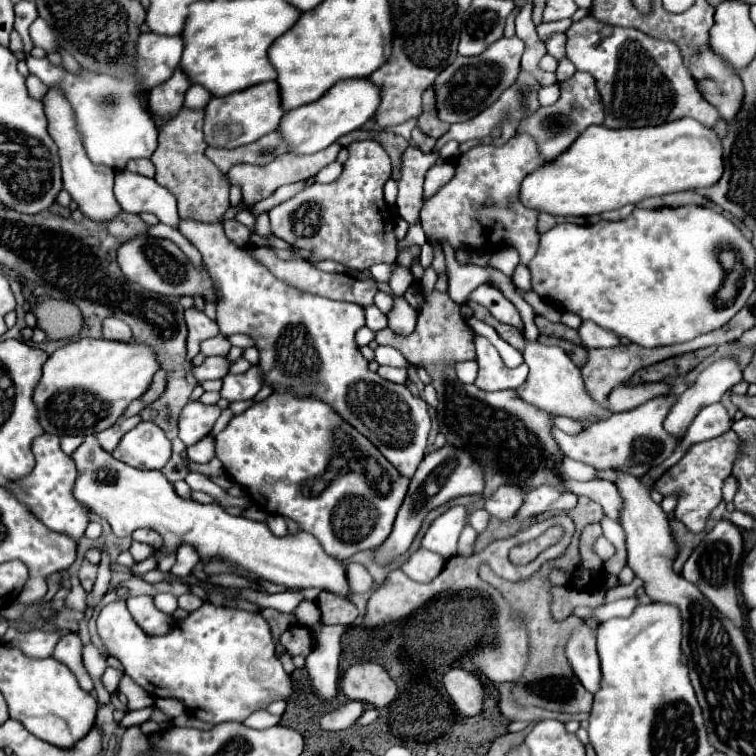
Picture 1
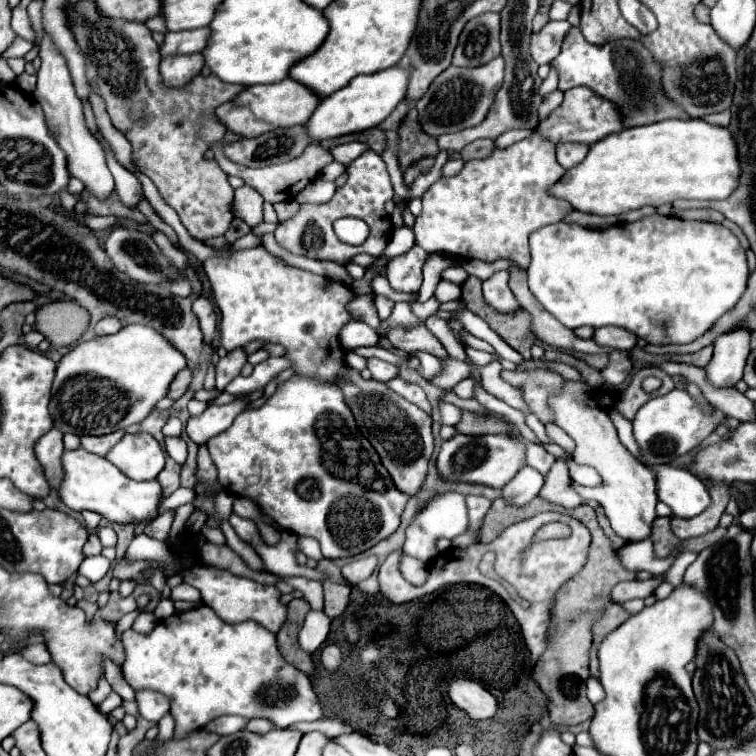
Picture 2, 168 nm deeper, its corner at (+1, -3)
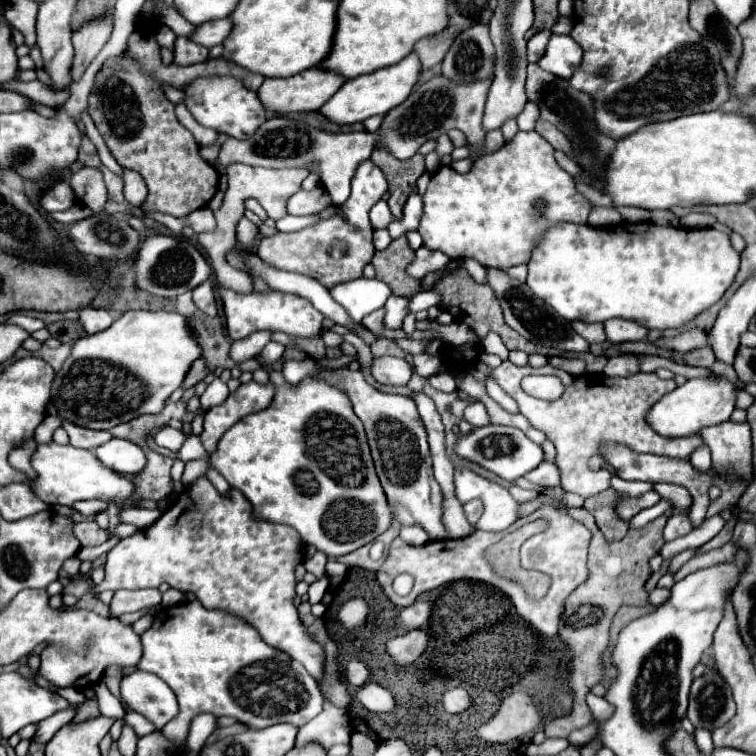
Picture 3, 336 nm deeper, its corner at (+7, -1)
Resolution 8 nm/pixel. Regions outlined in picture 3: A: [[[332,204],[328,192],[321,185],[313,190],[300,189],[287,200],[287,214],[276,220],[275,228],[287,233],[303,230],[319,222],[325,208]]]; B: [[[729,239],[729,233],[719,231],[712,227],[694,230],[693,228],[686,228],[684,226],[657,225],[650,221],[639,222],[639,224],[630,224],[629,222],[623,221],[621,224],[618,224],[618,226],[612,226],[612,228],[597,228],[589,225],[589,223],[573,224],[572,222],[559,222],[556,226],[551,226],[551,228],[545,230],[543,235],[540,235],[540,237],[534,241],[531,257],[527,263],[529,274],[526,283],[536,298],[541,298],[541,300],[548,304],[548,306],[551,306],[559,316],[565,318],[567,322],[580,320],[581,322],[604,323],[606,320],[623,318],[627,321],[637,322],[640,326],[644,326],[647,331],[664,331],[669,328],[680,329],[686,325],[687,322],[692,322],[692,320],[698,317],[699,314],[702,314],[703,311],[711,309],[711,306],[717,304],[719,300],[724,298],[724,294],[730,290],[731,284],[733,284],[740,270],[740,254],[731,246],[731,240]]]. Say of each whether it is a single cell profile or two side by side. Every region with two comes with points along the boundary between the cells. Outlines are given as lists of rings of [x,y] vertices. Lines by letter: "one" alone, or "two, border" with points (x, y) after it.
A: two, border (288, 214), (304, 215), (316, 213), (320, 215)
B: one

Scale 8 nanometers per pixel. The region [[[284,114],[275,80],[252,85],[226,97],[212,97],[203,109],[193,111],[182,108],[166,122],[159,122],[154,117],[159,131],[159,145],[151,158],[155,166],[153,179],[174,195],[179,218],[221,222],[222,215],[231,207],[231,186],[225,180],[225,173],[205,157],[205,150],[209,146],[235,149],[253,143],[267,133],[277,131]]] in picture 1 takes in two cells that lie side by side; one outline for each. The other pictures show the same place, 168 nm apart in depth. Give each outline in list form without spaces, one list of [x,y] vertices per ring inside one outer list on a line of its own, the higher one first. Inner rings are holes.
[[[275,81],[252,85],[242,92],[234,92],[226,97],[212,97],[205,108],[203,123],[204,142],[210,147],[235,149],[253,143],[267,133],[277,131],[285,112],[280,103],[279,87]]]
[[[180,109],[174,117],[166,122],[153,118],[159,131],[159,145],[152,154],[152,164],[155,166],[153,179],[162,187],[168,189],[177,201],[179,218],[192,218],[203,222],[221,222],[222,215],[230,204],[230,184],[225,180],[225,173],[205,157],[209,145],[204,142],[203,109]]]

